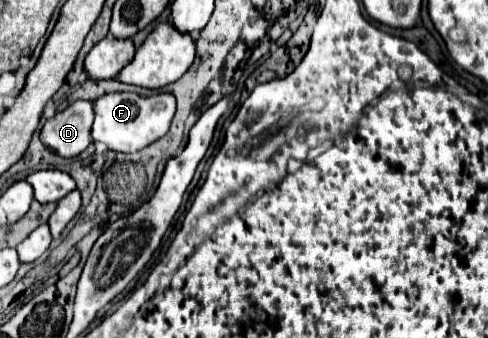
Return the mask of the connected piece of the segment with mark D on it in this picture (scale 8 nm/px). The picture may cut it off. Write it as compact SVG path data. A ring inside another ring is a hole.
M75 101L43 125L41 141L49 151L61 157L77 157L91 143L91 125L93 103Z

